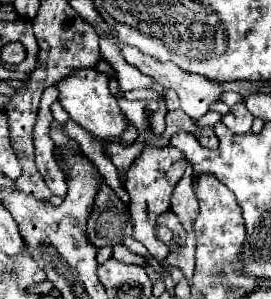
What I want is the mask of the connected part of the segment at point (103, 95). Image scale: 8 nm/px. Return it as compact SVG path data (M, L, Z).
M79 68L55 86L59 90L57 100L63 110L71 116L73 122L83 126L93 136L99 136L101 140L113 140L127 128L127 118L117 108L117 102L109 90L109 78L103 72L97 72L95 68Z

